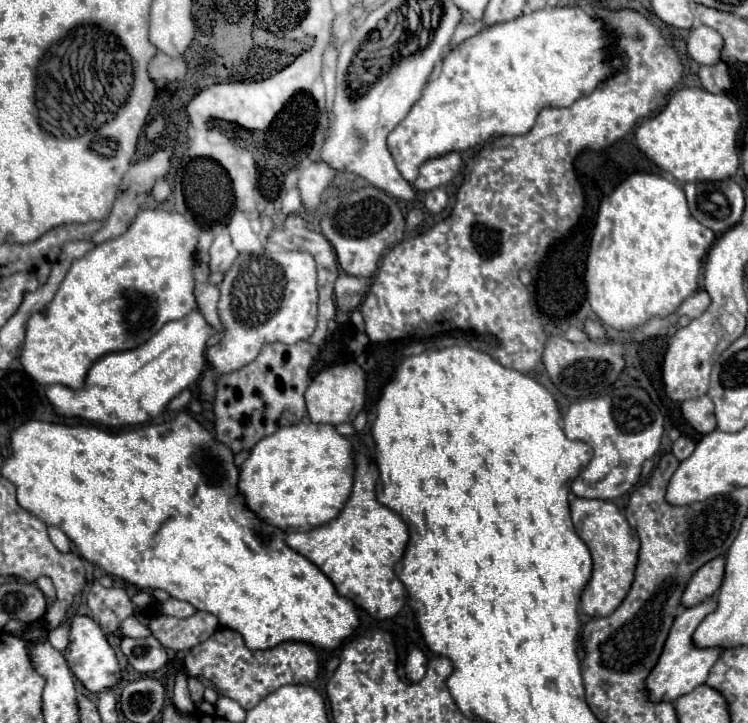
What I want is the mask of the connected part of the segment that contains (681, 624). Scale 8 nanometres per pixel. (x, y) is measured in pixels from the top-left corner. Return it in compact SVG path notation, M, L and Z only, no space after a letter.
M710 599L710 601L704 601L704 603L696 605L696 607L682 609L682 613L674 619L674 625L672 625L672 629L668 633L664 649L662 649L654 669L646 677L646 693L648 693L650 701L654 701L654 703L660 703L660 701L674 703L678 697L694 691L698 685L702 685L706 681L710 667L720 657L720 649L696 649L692 645L692 633L700 625L700 621L708 613L712 613L714 609L716 609L716 603Z

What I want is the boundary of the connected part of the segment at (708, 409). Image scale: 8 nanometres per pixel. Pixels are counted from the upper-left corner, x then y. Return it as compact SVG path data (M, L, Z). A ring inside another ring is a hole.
M708 395L684 401L682 403L682 415L698 433L710 433L716 429L714 403Z

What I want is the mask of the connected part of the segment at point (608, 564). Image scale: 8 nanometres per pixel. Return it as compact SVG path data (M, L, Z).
M576 497L570 501L572 523L578 537L586 543L592 555L592 577L580 595L580 607L588 617L606 617L610 615L626 597L638 559L640 541L636 531L628 525L623 513L610 501L600 499L582 499Z

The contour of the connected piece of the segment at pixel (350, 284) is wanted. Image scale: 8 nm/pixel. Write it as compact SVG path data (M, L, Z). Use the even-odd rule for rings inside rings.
M340 275L334 283L334 299L340 311L350 313L356 309L366 295L366 283L360 281L360 277L352 275Z

